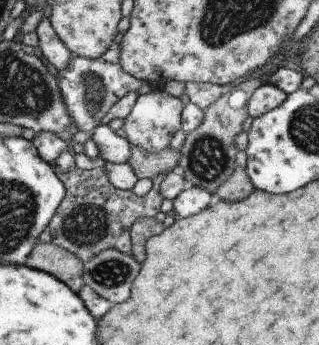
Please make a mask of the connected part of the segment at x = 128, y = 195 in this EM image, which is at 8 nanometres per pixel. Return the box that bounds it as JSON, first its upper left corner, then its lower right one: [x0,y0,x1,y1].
[48,163,168,262]

